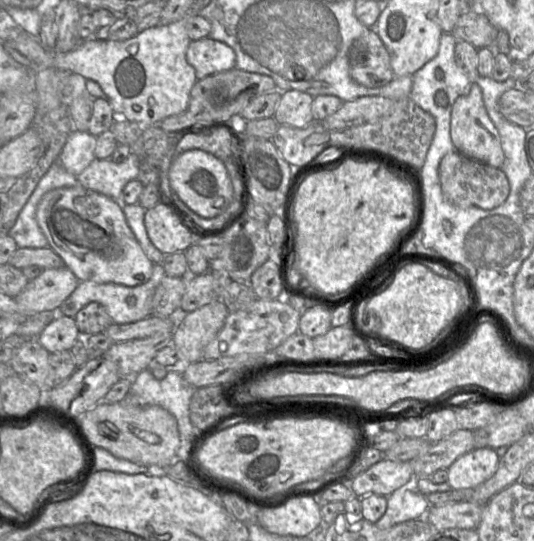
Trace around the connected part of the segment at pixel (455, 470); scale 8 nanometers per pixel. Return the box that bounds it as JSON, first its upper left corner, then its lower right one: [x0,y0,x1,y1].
[448,448,499,490]

